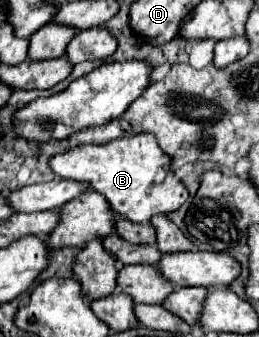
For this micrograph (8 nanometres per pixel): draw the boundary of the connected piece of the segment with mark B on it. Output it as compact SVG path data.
M148 132L106 144L82 144L50 158L56 176L90 182L90 188L100 192L116 214L132 222L148 222L156 214L174 212L188 200L188 188L176 178L170 164L170 156L158 148L158 142Z

